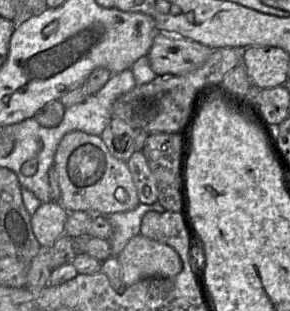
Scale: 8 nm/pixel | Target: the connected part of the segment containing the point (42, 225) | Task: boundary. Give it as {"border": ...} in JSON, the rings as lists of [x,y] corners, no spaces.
{"border":[[[58,201],[41,203],[31,216],[34,235],[41,246],[52,247],[65,233],[68,211]]]}

